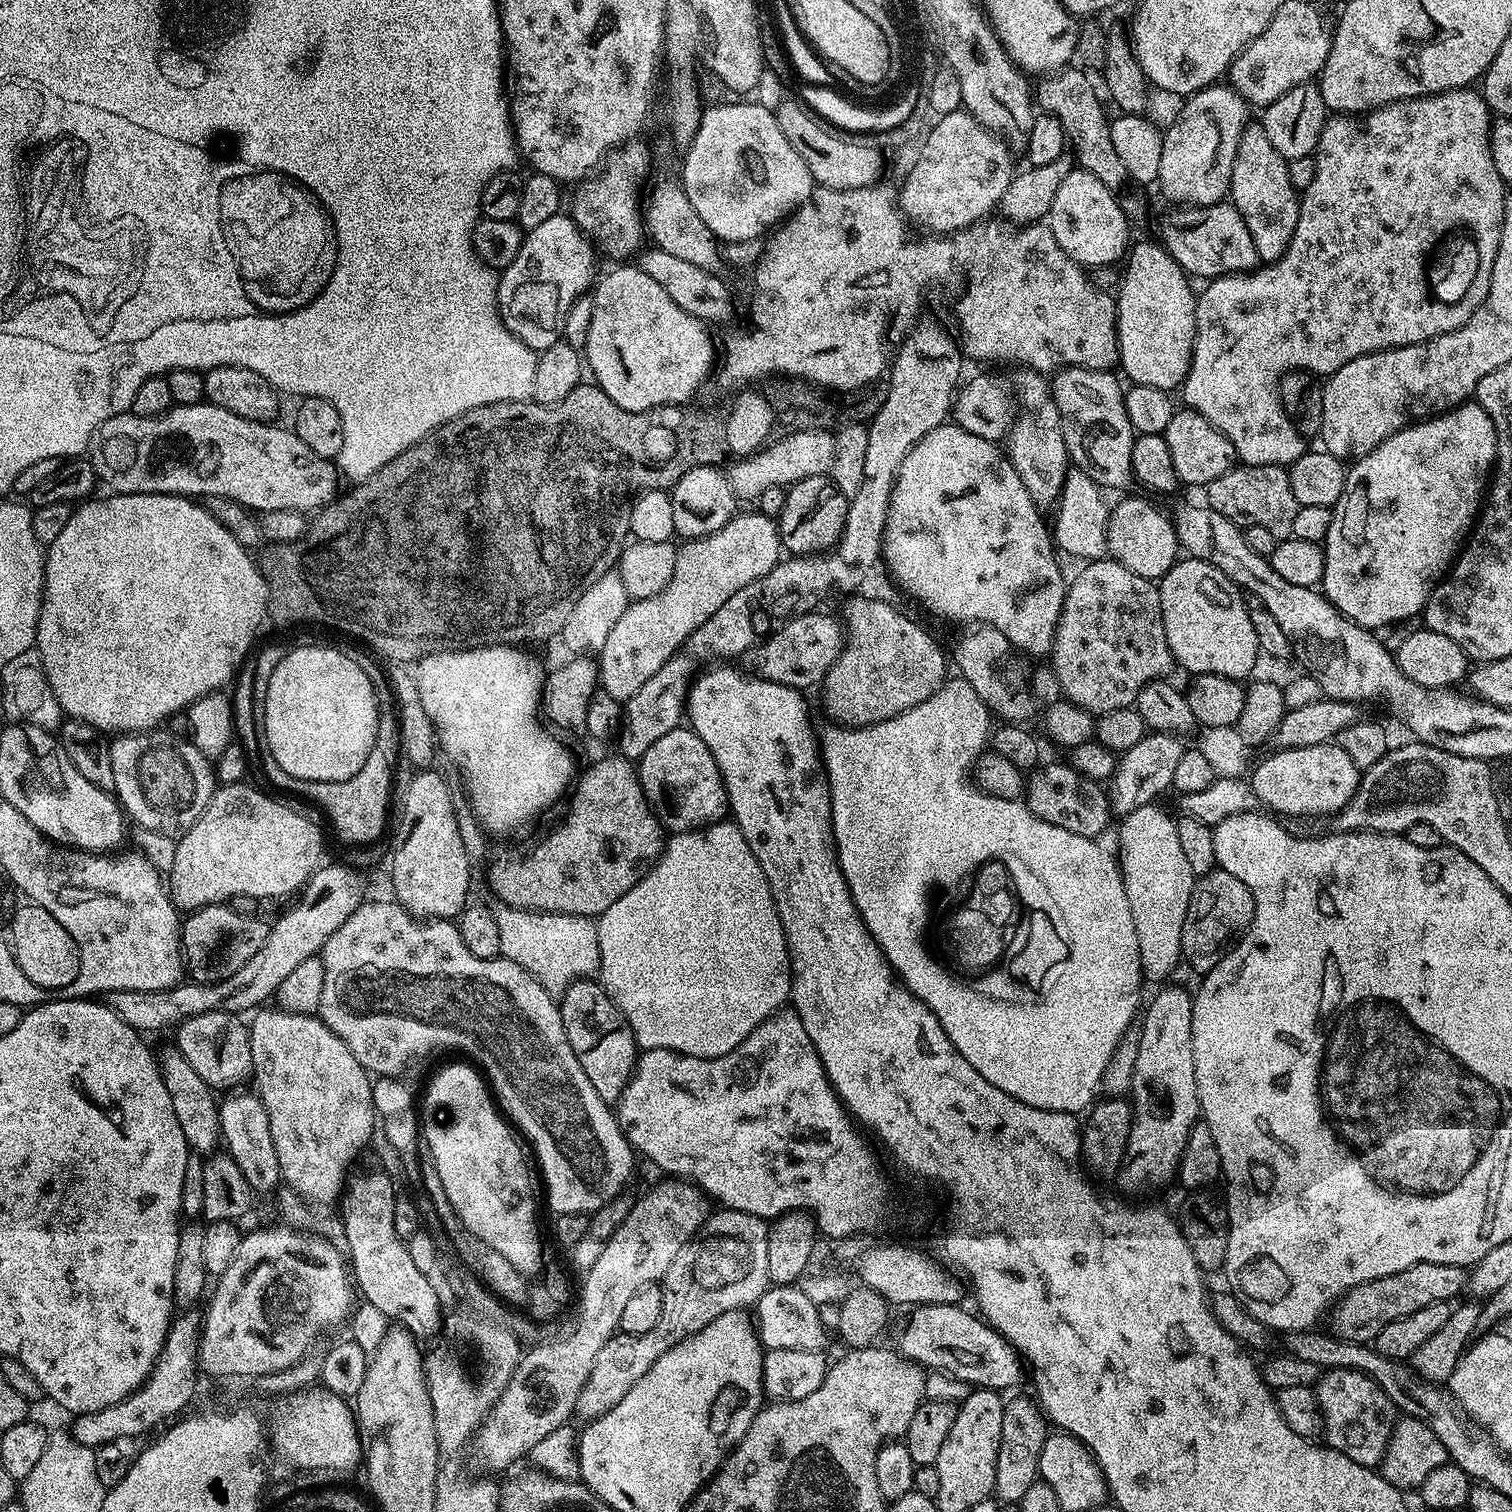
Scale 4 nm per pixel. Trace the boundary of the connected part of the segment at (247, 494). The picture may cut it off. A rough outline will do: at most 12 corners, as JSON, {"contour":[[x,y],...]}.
{"contour":[[207,402],[115,416],[113,493],[307,513],[338,469],[279,423]]}

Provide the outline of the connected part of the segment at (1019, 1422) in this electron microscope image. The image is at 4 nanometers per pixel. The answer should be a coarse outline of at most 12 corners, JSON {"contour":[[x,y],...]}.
{"contour":[[1035,1399],[1005,1403],[992,1487],[1019,1505],[1050,1425]]}

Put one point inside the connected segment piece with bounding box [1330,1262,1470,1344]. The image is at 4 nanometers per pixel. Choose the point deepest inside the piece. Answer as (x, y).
(1368, 1308)

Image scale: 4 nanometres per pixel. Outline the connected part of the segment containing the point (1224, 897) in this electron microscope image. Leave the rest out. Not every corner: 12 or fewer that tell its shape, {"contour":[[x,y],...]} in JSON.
{"contour":[[1234,874],[1199,877],[1182,924],[1183,959],[1218,966],[1254,918]]}

